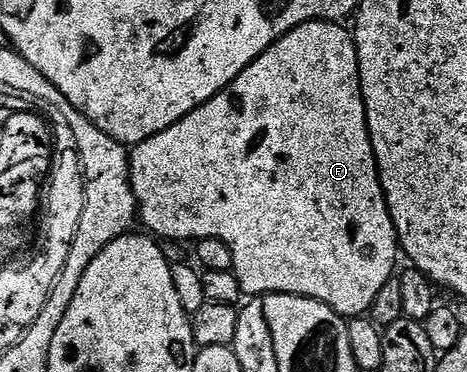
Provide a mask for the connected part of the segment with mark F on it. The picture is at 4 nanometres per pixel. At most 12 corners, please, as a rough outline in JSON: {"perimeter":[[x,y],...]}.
{"perimeter":[[311,20],[130,152],[245,297],[371,313],[398,241],[356,41]]}

